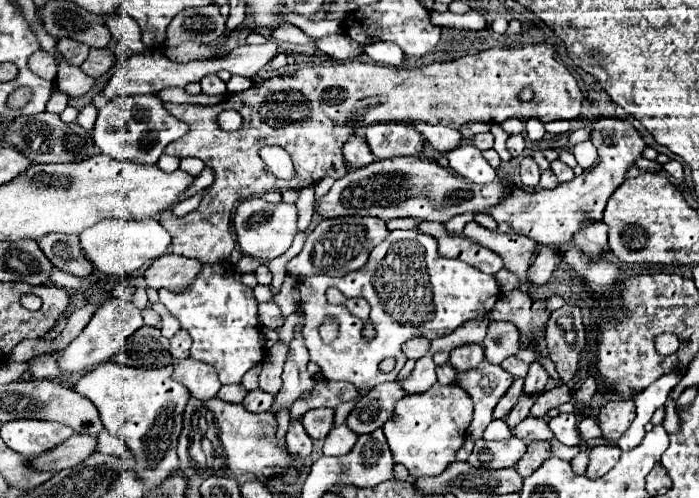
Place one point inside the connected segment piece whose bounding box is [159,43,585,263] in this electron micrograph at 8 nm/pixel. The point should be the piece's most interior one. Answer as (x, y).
(310, 114)

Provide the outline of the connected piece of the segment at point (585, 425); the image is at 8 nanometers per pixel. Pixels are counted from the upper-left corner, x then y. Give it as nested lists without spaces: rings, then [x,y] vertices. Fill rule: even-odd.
[[[585,417],[581,423],[579,423],[579,437],[585,441],[585,439],[591,439],[591,437],[601,437],[601,429],[597,425],[595,419],[591,417]]]

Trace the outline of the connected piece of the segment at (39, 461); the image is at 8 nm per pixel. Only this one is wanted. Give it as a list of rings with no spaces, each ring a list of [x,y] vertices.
[[[73,435],[71,439],[63,441],[59,447],[47,451],[47,455],[29,457],[29,467],[35,471],[51,471],[57,473],[67,467],[75,467],[83,459],[87,459],[95,451],[95,437],[93,435]]]

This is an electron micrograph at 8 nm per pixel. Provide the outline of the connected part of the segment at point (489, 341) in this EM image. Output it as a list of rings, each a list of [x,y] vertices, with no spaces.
[[[491,321],[487,327],[487,337],[483,341],[485,359],[489,363],[501,363],[519,351],[519,331],[513,323]]]

